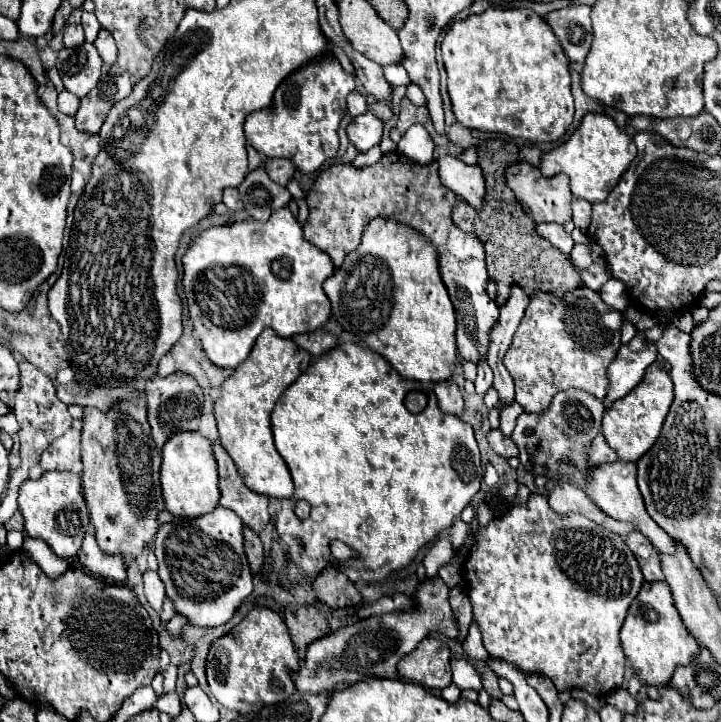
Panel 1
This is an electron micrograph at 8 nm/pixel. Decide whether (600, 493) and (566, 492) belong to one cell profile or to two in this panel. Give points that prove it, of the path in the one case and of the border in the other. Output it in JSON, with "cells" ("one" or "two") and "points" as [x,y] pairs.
{"cells":"two","points":[[565,480],[574,483],[585,491],[593,500],[593,503],[599,509],[605,511],[609,517],[613,517],[617,521],[628,522]]}

